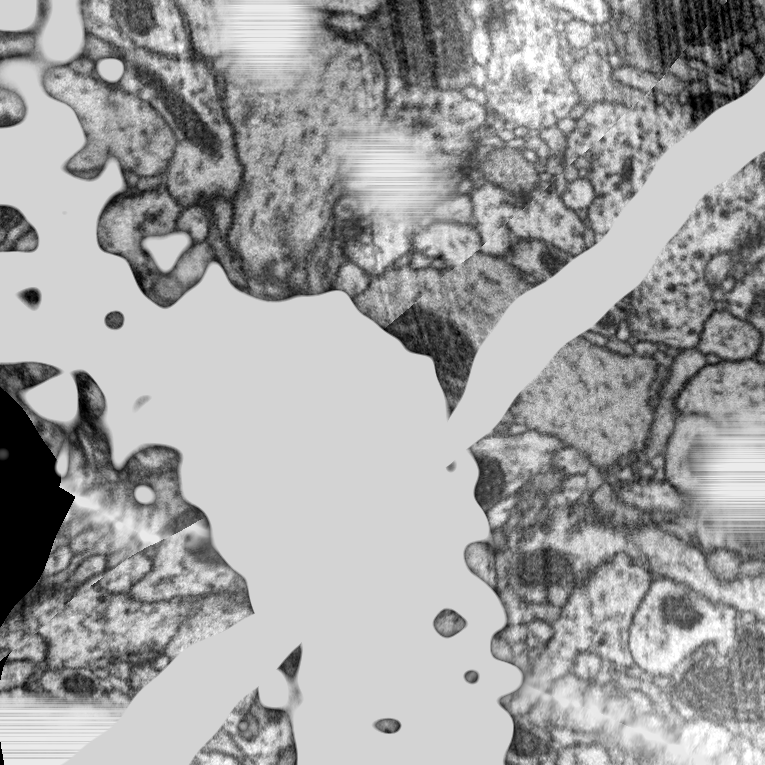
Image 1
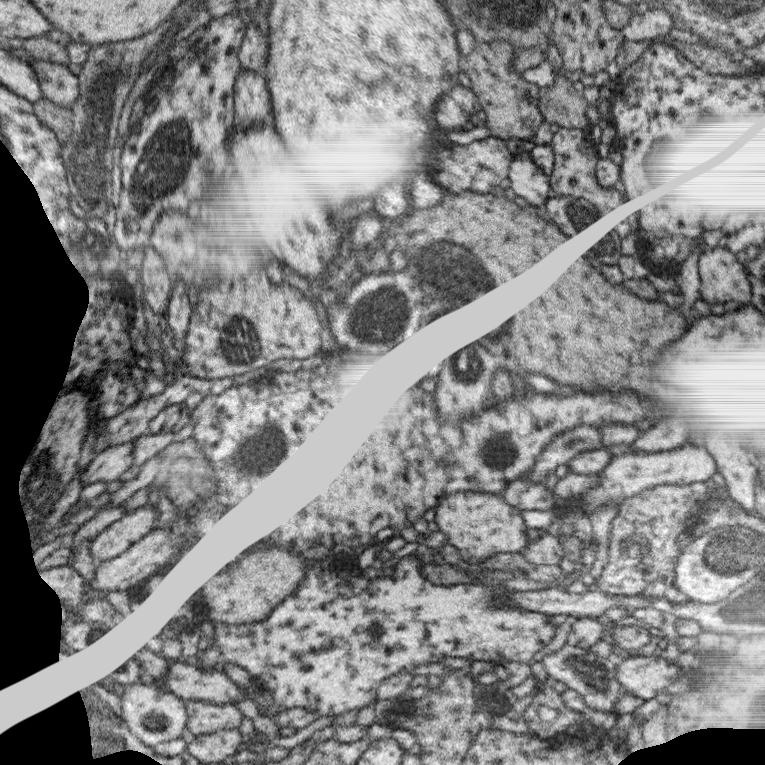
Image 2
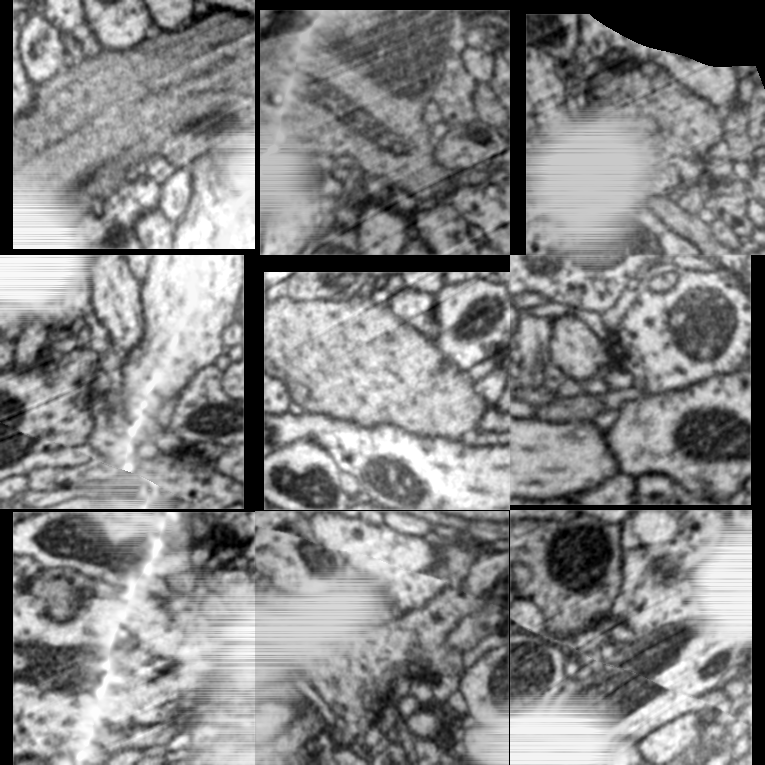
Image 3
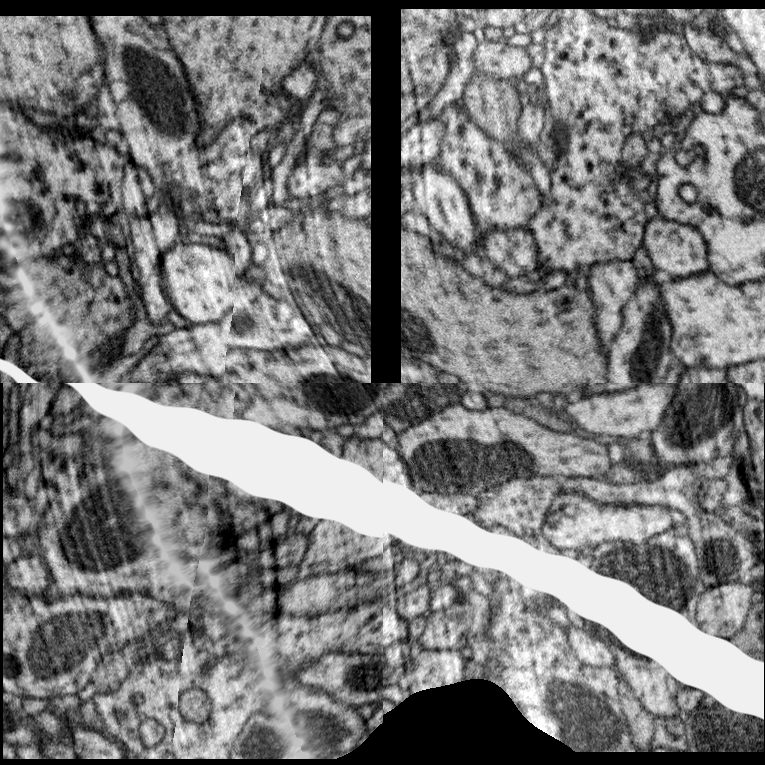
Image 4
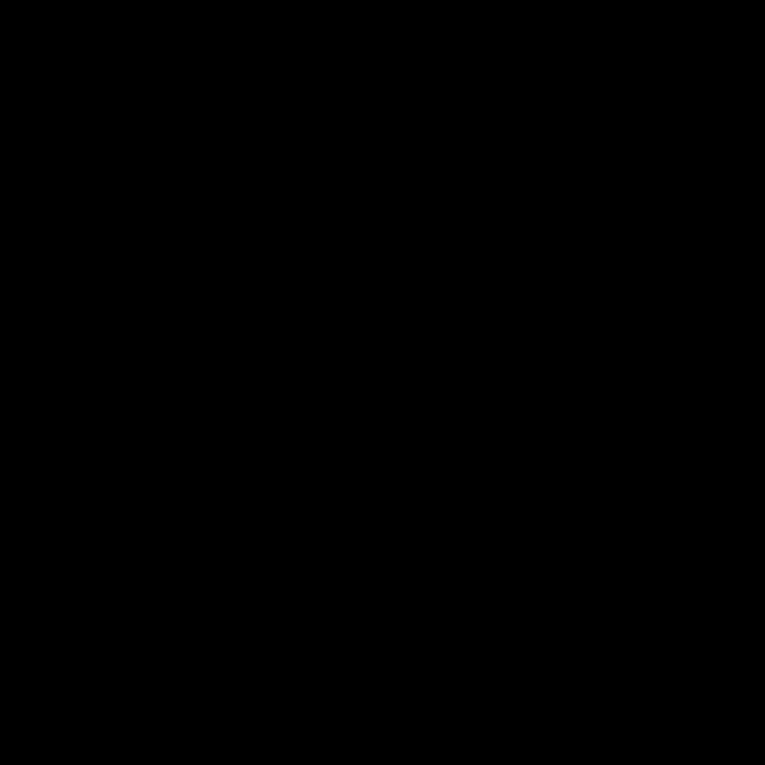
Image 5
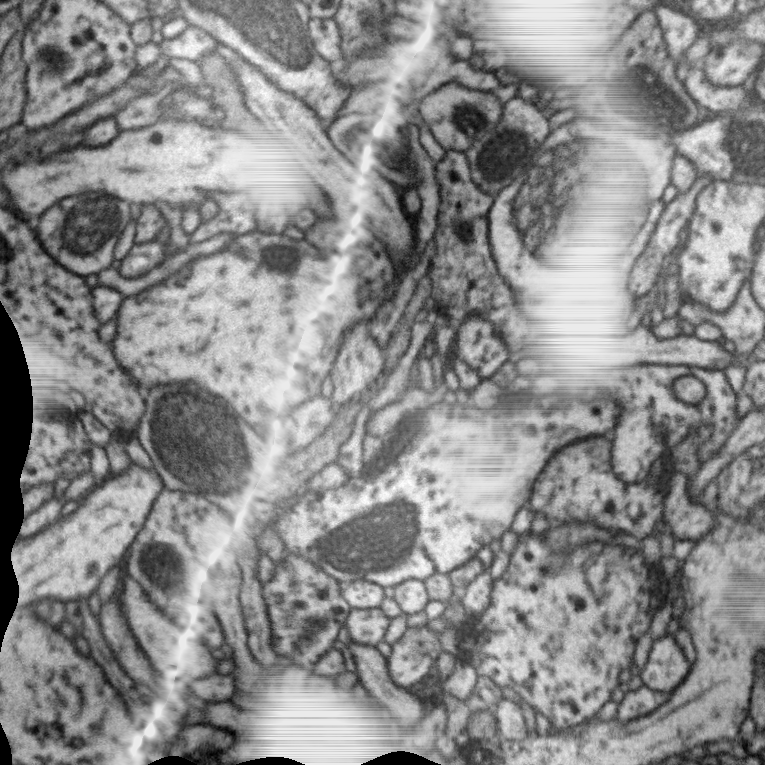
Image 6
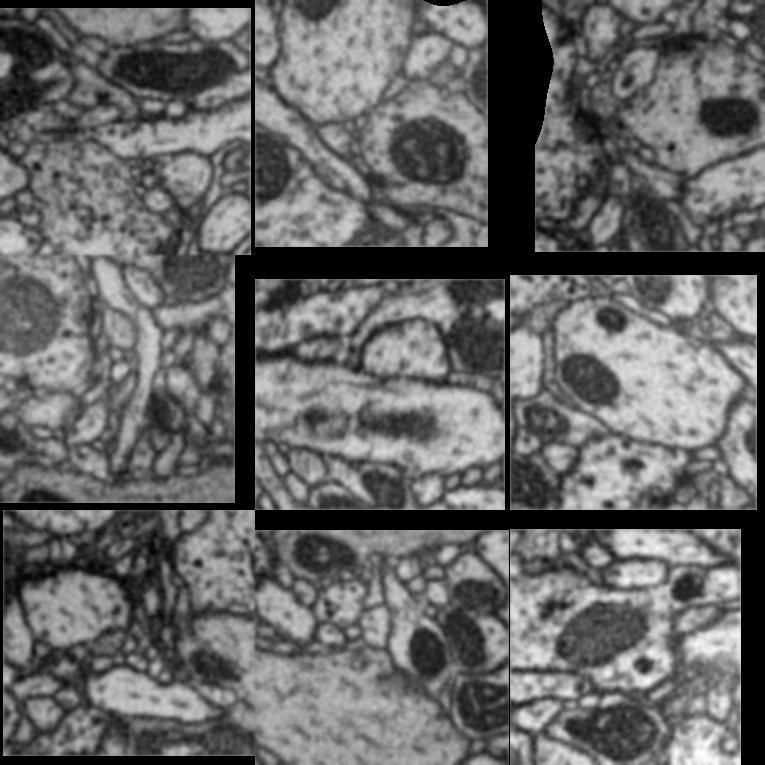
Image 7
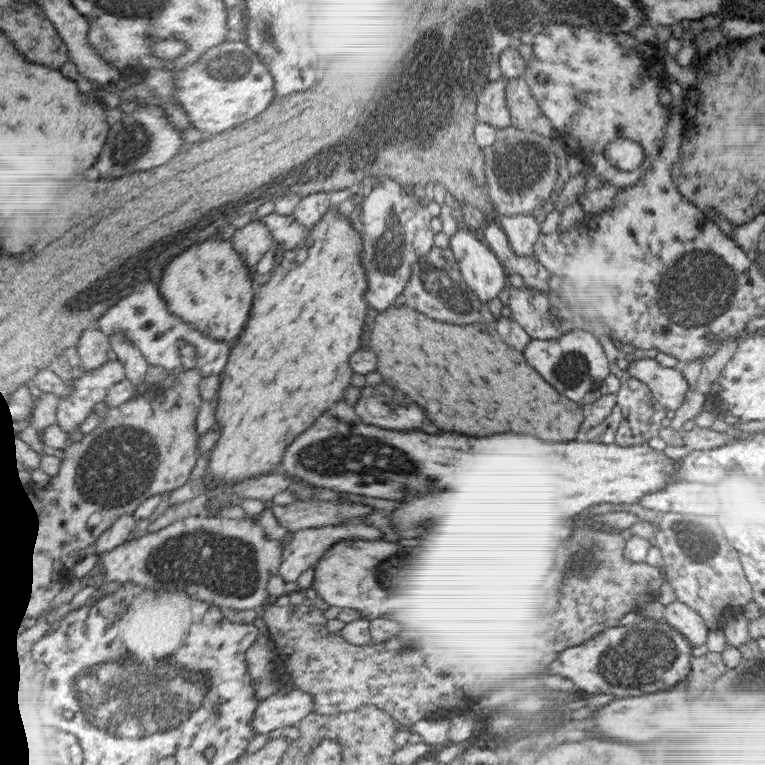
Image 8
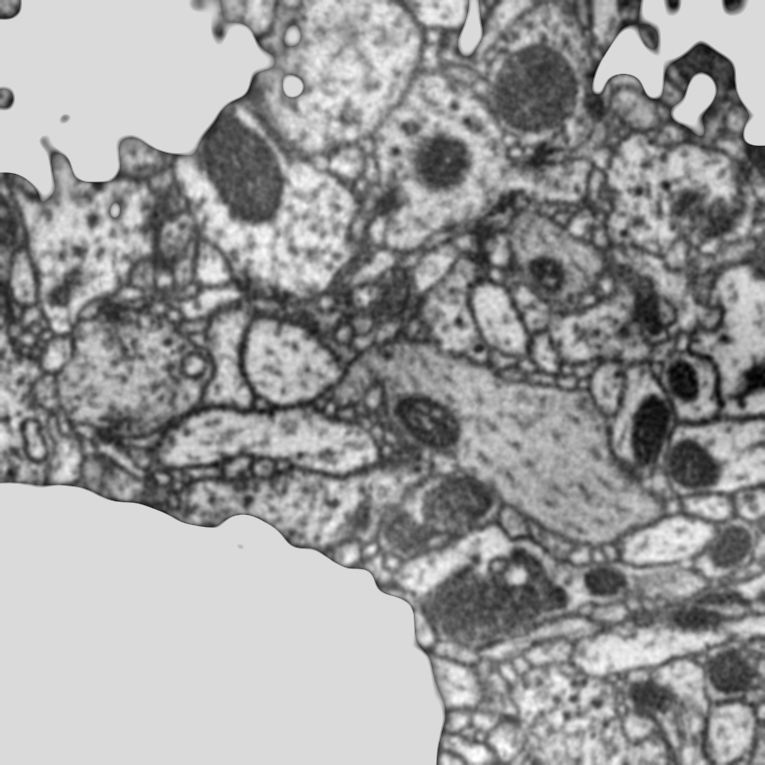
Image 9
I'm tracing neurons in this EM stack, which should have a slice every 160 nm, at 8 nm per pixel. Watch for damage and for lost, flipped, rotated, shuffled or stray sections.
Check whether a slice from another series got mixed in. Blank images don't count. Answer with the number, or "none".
6

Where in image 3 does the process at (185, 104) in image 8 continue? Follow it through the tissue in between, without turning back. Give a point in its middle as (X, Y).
(119, 18)

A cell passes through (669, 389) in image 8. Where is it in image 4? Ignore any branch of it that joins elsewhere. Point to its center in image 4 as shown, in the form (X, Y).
(678, 248)

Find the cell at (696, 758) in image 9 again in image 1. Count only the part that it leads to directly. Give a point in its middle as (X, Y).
(758, 689)

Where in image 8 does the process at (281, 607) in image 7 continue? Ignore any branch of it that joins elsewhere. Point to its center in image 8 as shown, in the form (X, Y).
(479, 267)

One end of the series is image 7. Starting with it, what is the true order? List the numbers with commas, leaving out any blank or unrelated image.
7, 9, 4, 1, 2, 3, 8

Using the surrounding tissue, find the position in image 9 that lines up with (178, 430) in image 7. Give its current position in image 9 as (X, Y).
(700, 202)

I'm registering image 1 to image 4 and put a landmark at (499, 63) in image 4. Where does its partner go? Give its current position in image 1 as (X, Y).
(535, 158)

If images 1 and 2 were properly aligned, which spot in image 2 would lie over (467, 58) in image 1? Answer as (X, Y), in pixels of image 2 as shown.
(537, 4)

